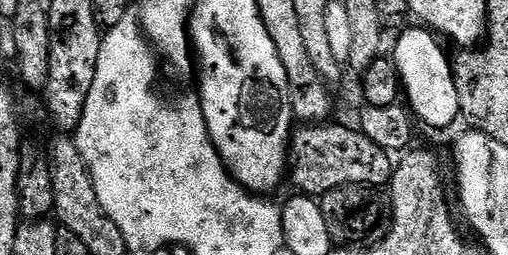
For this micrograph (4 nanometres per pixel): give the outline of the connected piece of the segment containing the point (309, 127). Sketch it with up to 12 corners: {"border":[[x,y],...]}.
{"border":[[302,124],[288,178],[306,196],[382,188],[395,159],[361,129]]}

